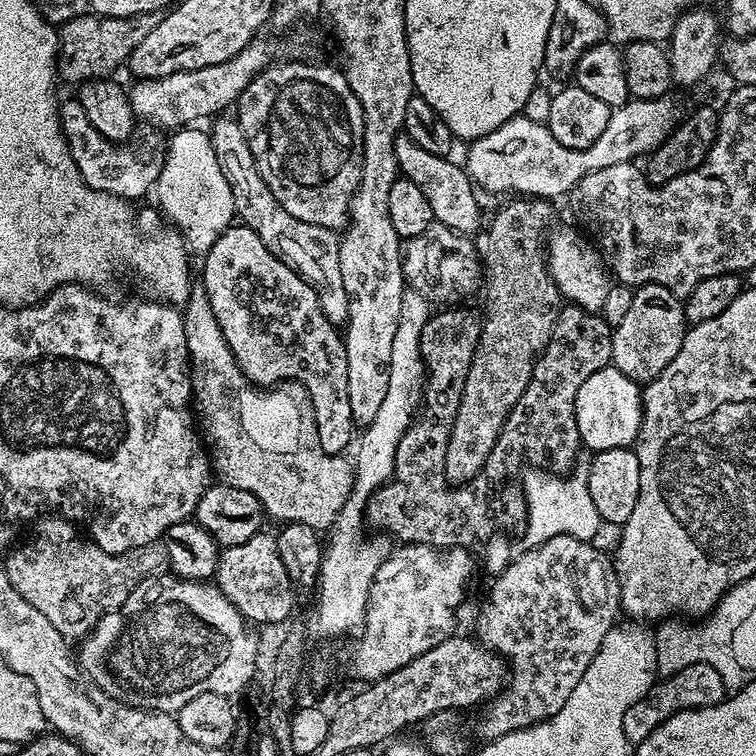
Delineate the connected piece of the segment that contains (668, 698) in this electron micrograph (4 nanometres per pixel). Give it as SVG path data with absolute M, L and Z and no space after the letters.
M691 664L680 668L671 676L663 677L659 682L653 683L652 689L626 710L626 714L622 718L622 730L626 734L629 745L635 746L643 742L654 731L656 725L666 717L673 716L675 712L681 712L687 708L714 706L718 702L722 702L725 695L726 686L722 682L718 670L714 670L714 666Z

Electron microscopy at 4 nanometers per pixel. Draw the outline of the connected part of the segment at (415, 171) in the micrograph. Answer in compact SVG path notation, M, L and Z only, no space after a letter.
M407 134L397 136L394 142L394 154L396 155L396 167L403 179L414 182L422 194L426 194L426 200L430 202L430 208L437 225L450 228L453 232L465 234L475 233L475 228L480 224L480 204L476 201L478 195L472 179L463 167L455 164L455 159L438 154L430 154Z

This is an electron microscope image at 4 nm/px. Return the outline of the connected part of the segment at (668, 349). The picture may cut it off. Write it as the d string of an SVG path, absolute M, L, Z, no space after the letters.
M657 284L639 285L632 293L630 308L622 314L620 320L615 321L612 329L612 359L611 367L617 368L626 378L636 381L641 386L647 386L670 366L674 354L680 349L684 340L686 321L684 318L684 305L677 297Z

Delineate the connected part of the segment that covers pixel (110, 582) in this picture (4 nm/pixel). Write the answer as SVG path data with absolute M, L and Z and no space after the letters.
M59 514L45 515L36 526L36 533L25 544L17 543L9 551L2 570L10 578L14 590L18 590L34 610L46 614L52 625L65 634L87 633L90 628L87 620L95 622L104 613L121 608L139 581L149 580L168 568L163 542L138 546L133 552L116 556L102 550L91 539L84 537L83 540L76 533L79 532L77 525Z

